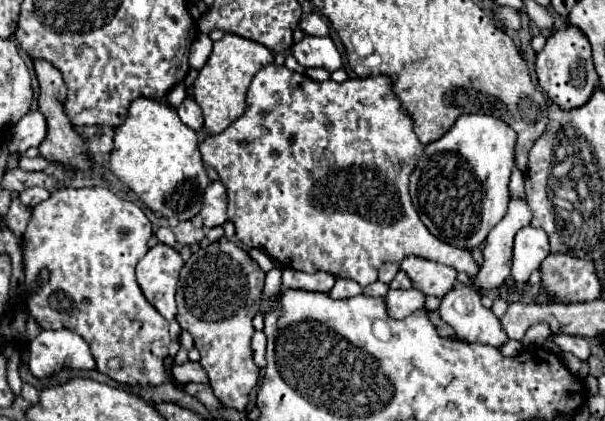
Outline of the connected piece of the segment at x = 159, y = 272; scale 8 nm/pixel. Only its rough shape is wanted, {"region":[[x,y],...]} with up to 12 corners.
{"region":[[156,244],[136,266],[144,298],[176,316],[180,254]]}

